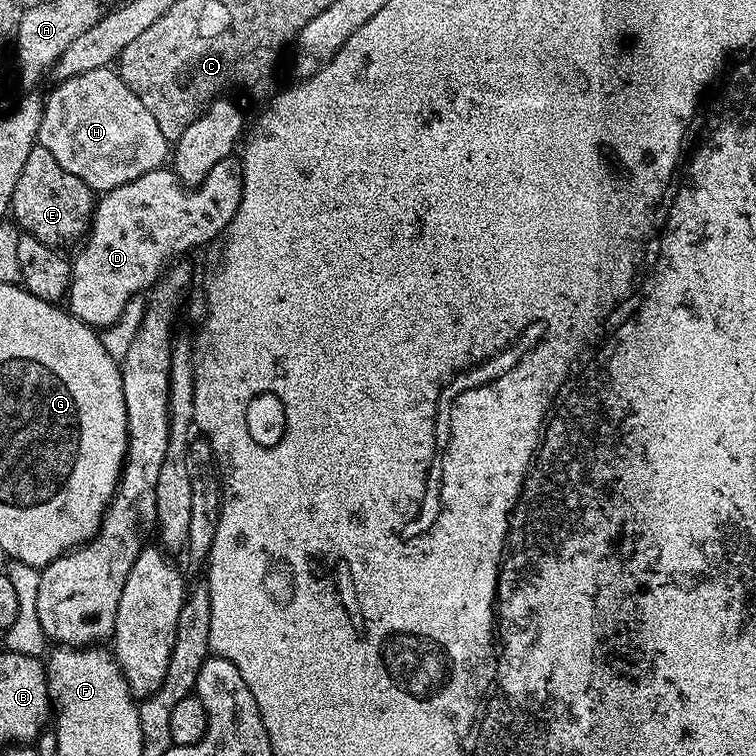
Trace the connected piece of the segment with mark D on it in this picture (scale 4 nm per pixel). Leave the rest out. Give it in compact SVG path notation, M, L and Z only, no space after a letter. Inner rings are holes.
M235 155L222 158L222 162L218 162L218 166L214 166L214 170L210 170L210 174L206 174L206 178L202 183L189 186L183 184L171 167L161 166L150 170L146 174L142 174L142 178L134 178L134 182L126 182L122 186L118 186L114 190L103 193L96 201L96 211L92 213L91 225L79 245L80 253L75 257L71 257L72 277L70 278L70 286L66 297L67 311L71 312L74 318L78 318L83 324L90 327L103 330L109 328L114 321L119 318L122 310L126 306L126 302L130 302L130 298L147 293L152 285L164 275L164 269L173 263L174 258L180 258L183 252L188 252L191 248L200 248L203 244L208 244L212 239L219 237L221 233L227 229L228 223L234 218L234 214L238 214L238 206L242 202L242 190L244 189L244 165Z

